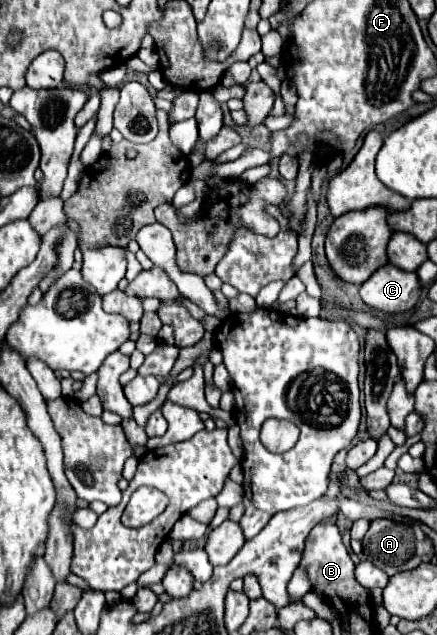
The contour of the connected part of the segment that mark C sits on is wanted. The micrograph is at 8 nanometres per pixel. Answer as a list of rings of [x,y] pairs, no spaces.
[[[391,263],[379,267],[363,285],[361,299],[385,313],[405,313],[417,305],[421,285],[417,273],[403,271]]]

